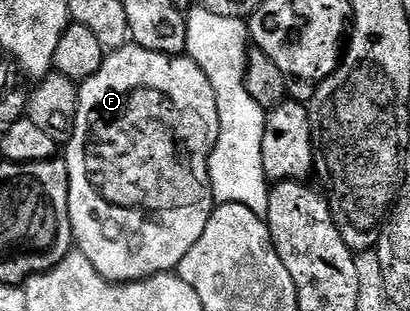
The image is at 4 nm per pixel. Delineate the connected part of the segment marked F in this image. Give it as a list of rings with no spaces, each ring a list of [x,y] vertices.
[[[127,45],[119,47],[117,51],[109,52],[103,58],[96,74],[81,80],[78,87],[78,108],[74,118],[74,129],[68,135],[70,144],[66,147],[66,160],[64,160],[68,185],[70,186],[68,189],[70,234],[73,246],[82,251],[83,255],[88,257],[92,265],[95,266],[96,272],[103,278],[110,280],[111,283],[136,283],[143,279],[150,279],[154,275],[165,275],[173,272],[180,265],[180,261],[184,261],[188,249],[192,249],[192,245],[196,245],[196,241],[200,241],[200,233],[204,233],[210,215],[216,206],[213,189],[210,187],[209,165],[207,163],[212,146],[212,120],[215,118],[215,108],[210,105],[201,107],[198,103],[182,103],[186,99],[185,93],[178,91],[182,87],[178,75],[182,74],[186,74],[190,79],[199,78],[200,70],[193,59],[161,55],[137,45]]]

